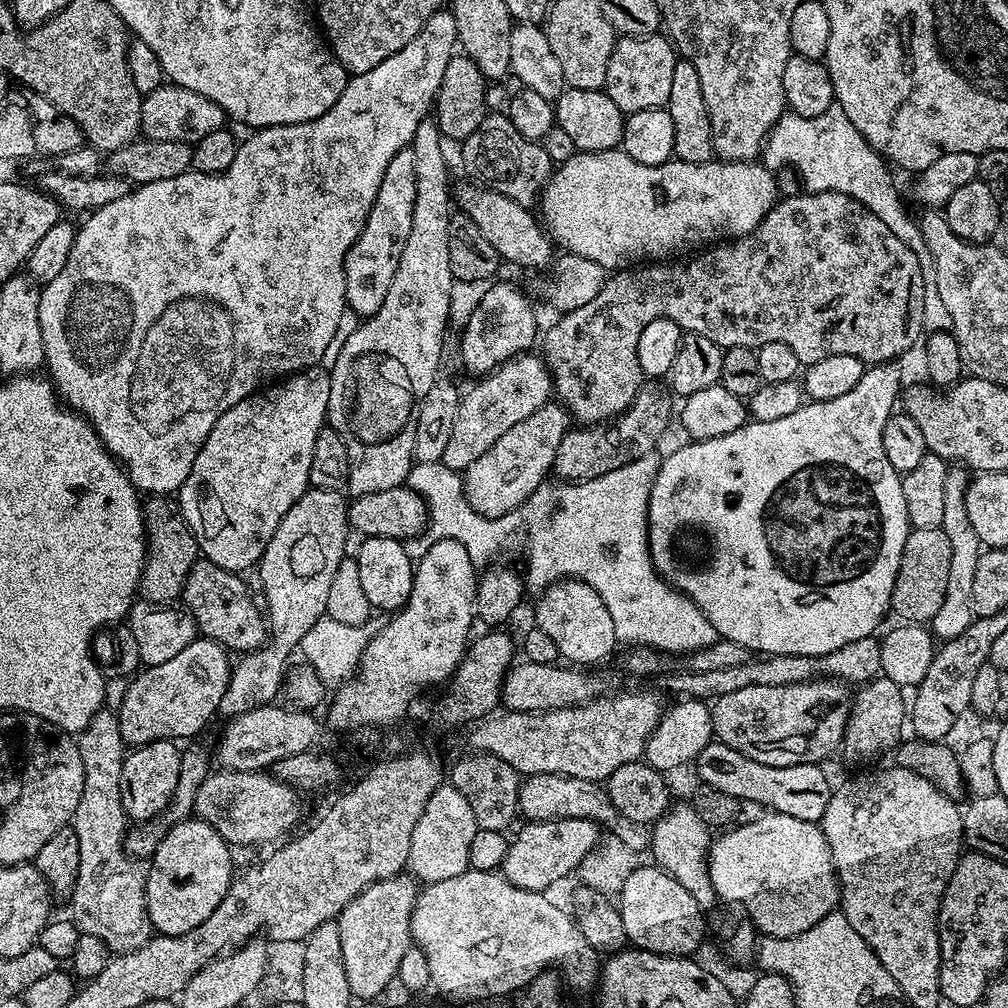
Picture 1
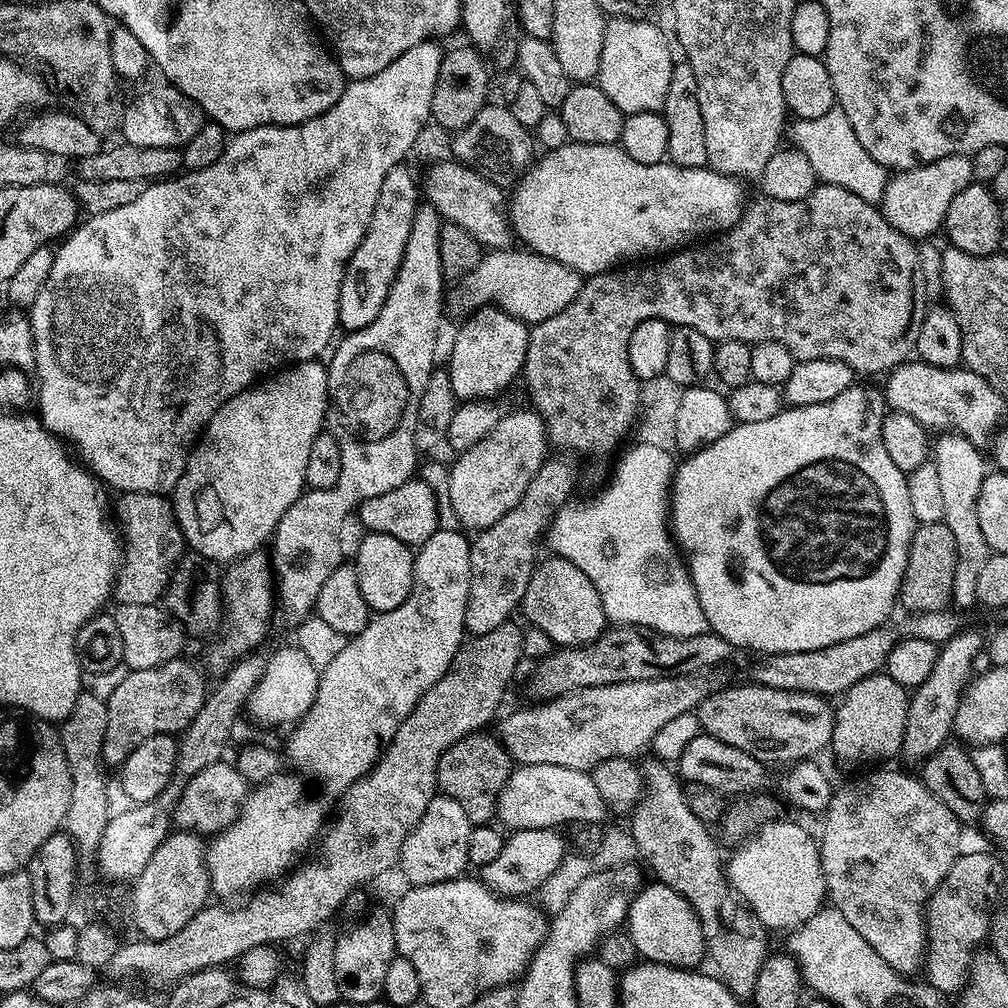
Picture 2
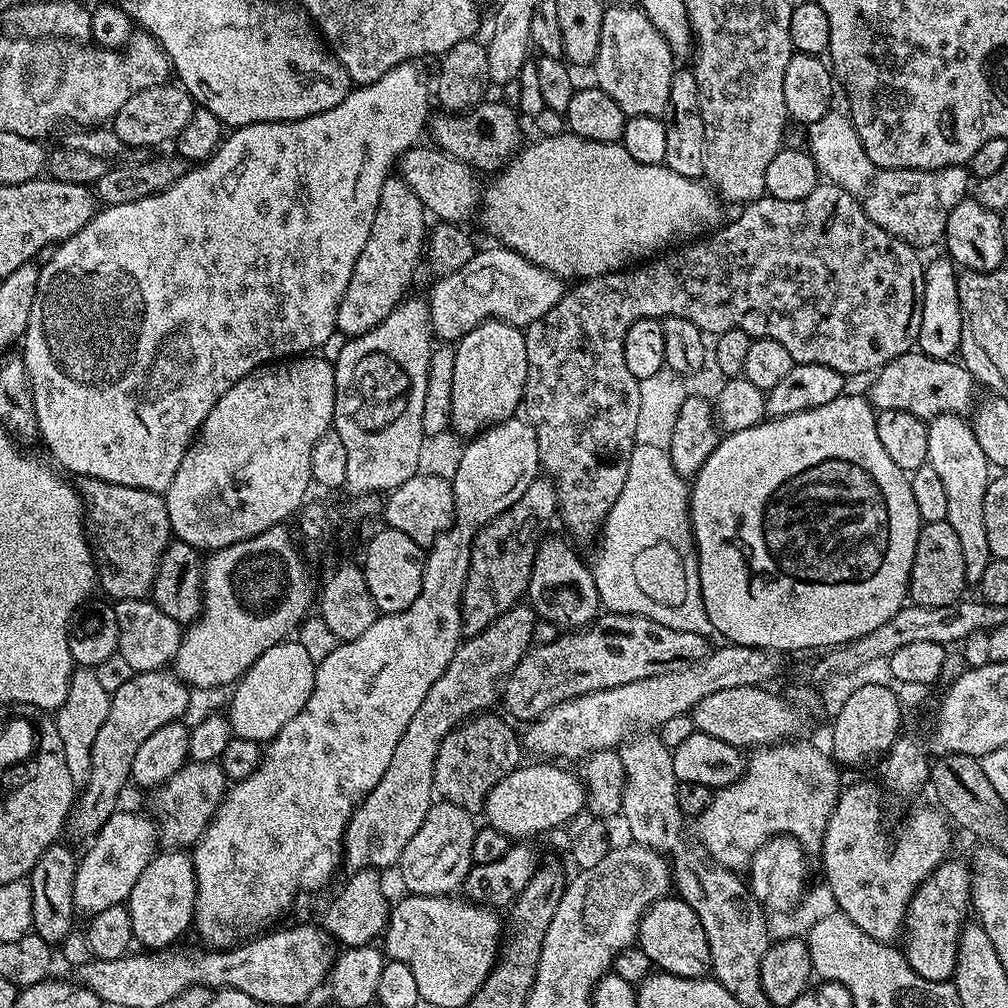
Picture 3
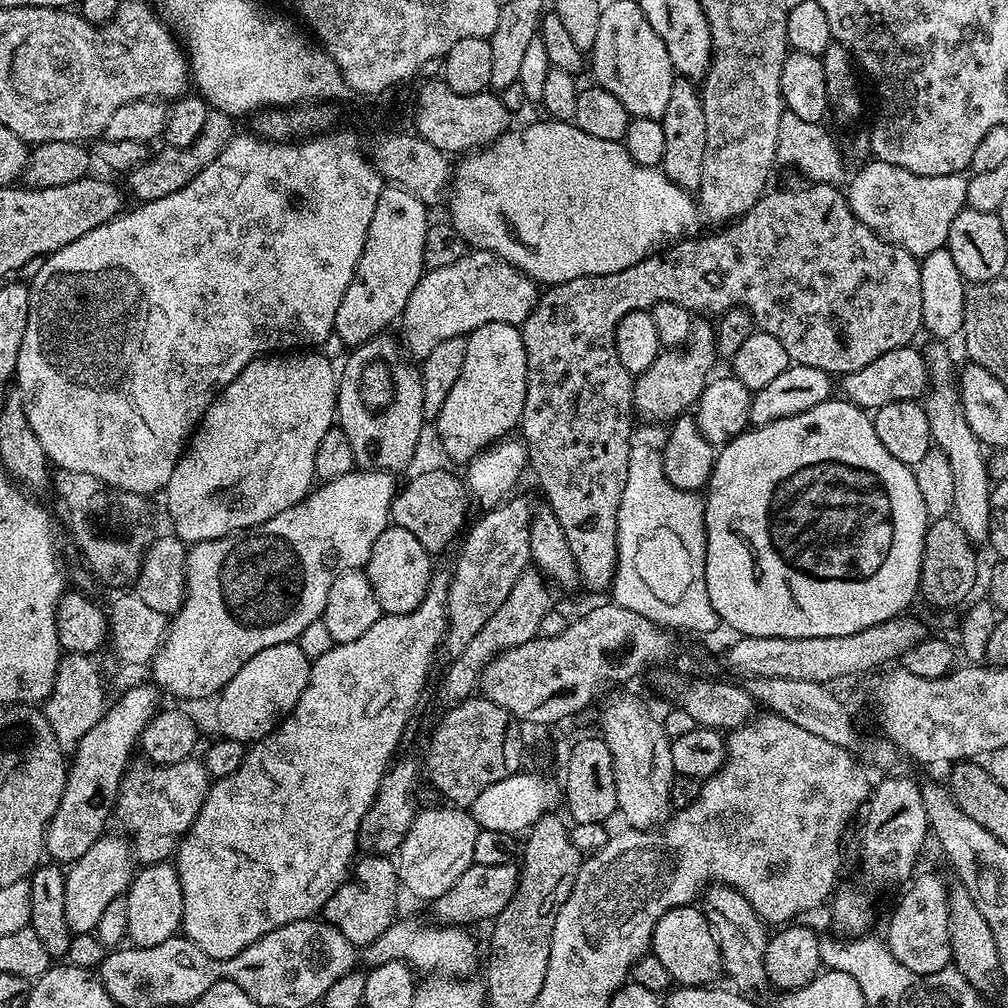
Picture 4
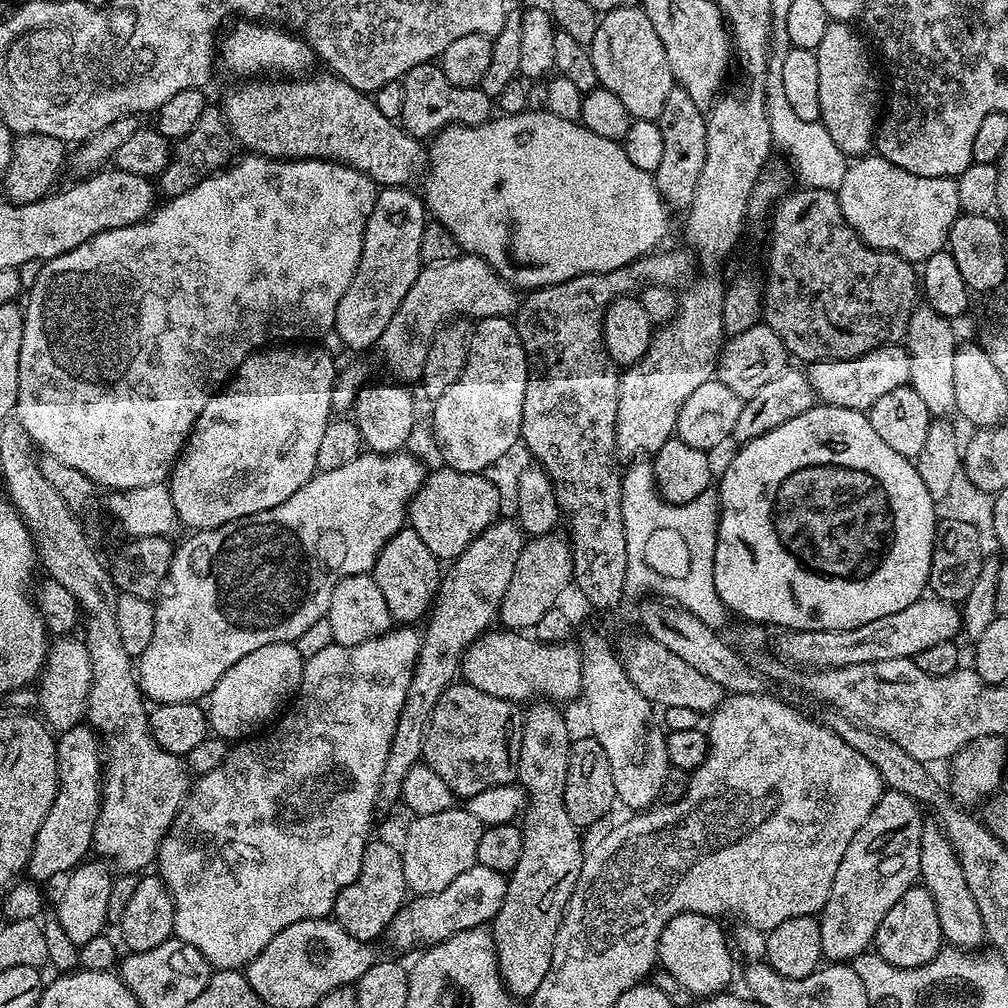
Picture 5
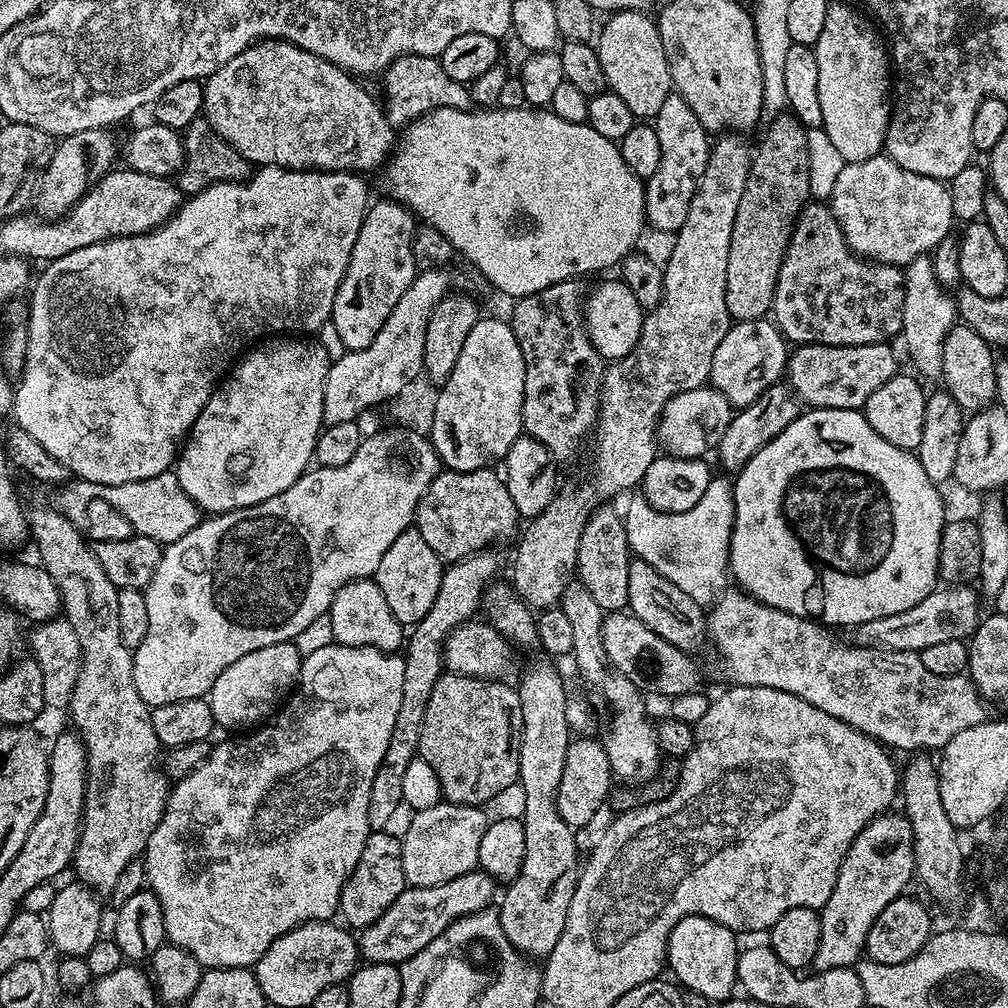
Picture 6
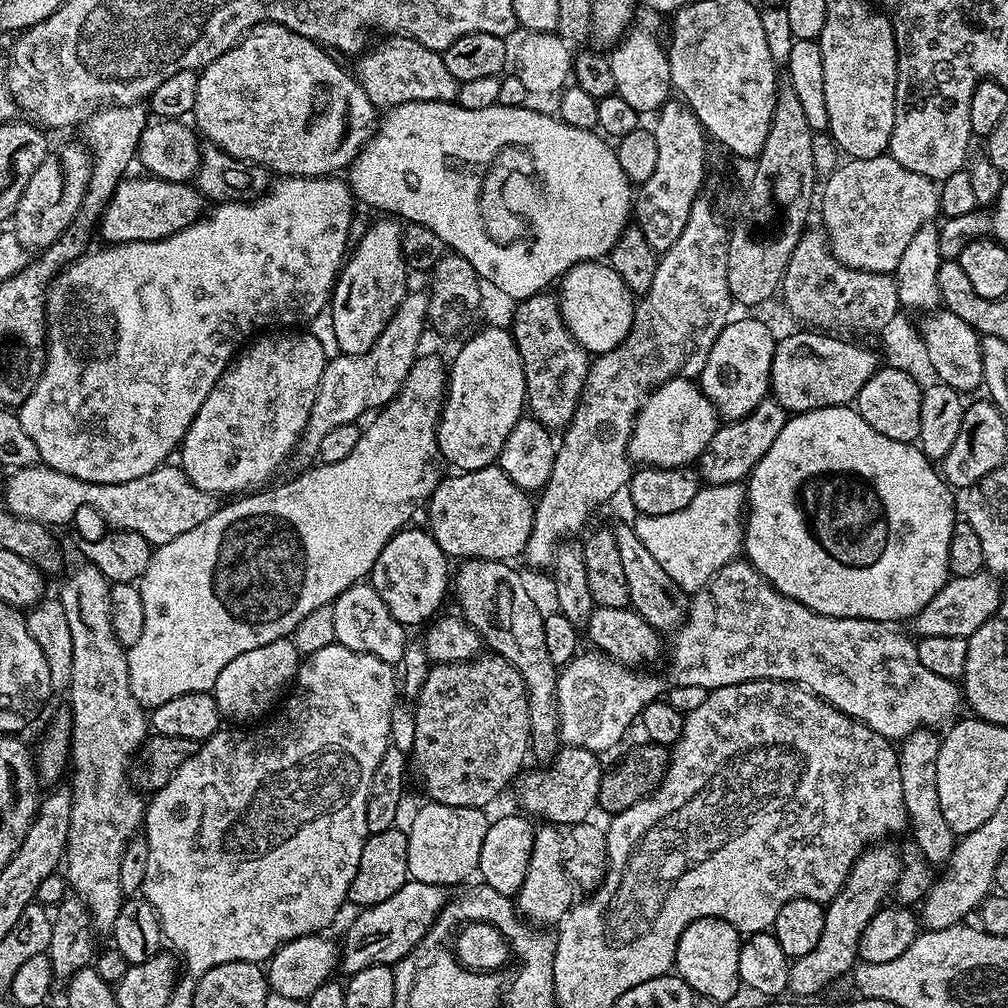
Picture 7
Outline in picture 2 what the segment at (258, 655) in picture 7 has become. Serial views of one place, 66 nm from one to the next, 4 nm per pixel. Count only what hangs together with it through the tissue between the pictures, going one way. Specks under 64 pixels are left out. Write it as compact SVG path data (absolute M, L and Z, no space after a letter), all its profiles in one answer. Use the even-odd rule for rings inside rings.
M289 644L289 646L278 649L272 656L269 655L265 663L263 676L248 699L246 705L247 713L251 714L256 721L264 726L293 725L309 712L310 706L314 704L314 700L317 698L319 686L320 670L314 666L310 658L306 657L302 649L297 648L294 644Z

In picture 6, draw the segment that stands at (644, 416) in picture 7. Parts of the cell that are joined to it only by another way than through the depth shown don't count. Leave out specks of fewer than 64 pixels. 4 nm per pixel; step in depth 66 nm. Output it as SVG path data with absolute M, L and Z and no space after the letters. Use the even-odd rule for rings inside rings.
M711 386L679 392L664 403L658 425L658 444L667 455L682 458L704 458L720 443L720 436L732 421L732 403Z

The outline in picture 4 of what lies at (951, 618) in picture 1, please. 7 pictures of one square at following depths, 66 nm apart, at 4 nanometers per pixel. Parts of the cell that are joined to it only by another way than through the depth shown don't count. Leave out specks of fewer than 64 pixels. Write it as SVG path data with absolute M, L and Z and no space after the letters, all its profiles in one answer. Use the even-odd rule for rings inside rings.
M932 342L932 345L926 348L926 361L932 385L923 397L922 403L926 410L926 418L930 422L933 445L946 454L950 462L950 470L954 472L954 506L952 507L954 518L960 523L973 545L980 546L980 543L988 540L992 517L990 498L994 484L988 474L985 449L970 430L970 422L966 422L966 414L962 410L960 401L960 389L953 383L952 360L948 357L947 350L940 344L943 343Z

